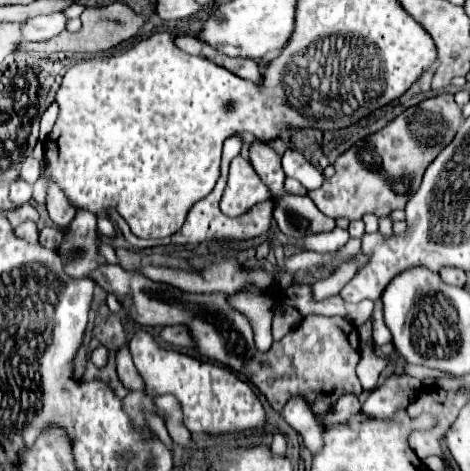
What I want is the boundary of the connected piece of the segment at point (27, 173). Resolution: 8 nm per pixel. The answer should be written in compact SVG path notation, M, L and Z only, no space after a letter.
M28 157L22 165L22 173L20 173L22 179L26 179L30 185L40 177L40 161L34 159L34 157Z

